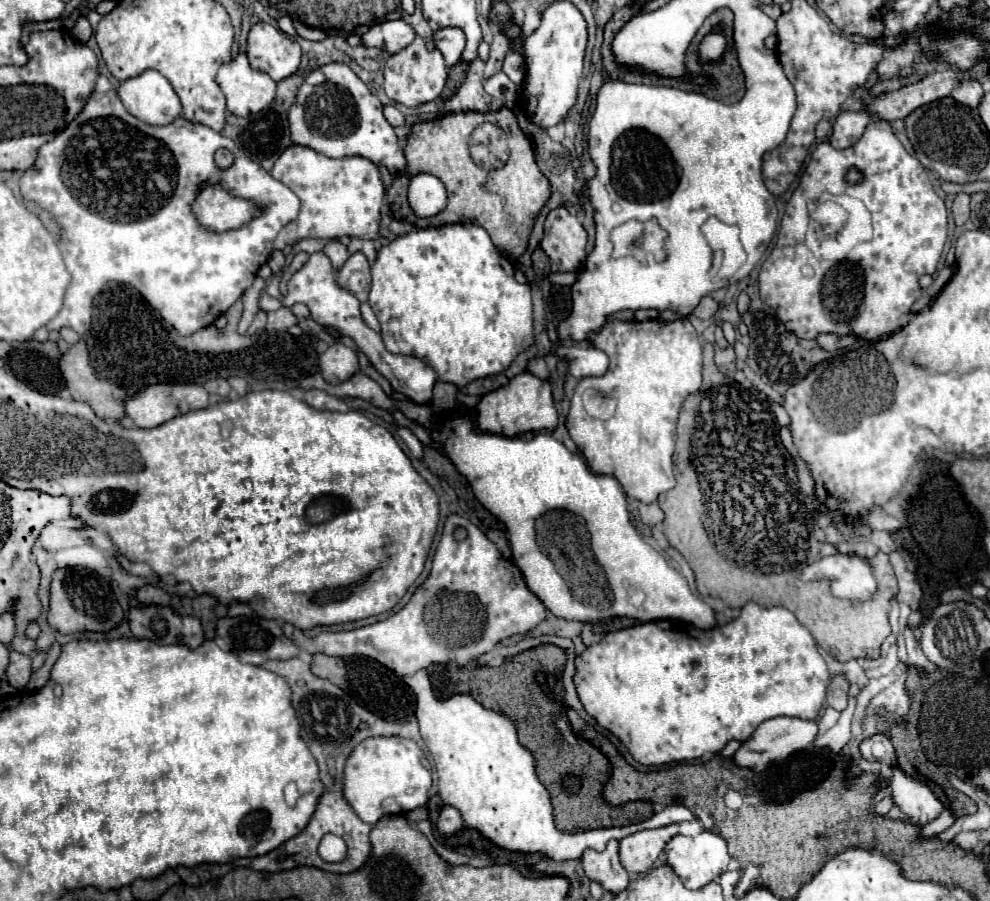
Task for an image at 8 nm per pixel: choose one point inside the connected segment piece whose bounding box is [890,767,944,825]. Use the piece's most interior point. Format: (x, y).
(917, 800)

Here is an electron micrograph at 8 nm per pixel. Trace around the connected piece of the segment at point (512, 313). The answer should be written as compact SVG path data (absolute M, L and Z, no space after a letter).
M452 223L452 225L442 225L442 227L432 227L432 229L414 229L406 235L396 237L392 243L382 247L378 251L376 263L372 265L372 287L370 287L370 307L376 313L380 321L380 335L384 339L384 345L390 353L400 353L400 355L414 355L420 357L426 365L430 365L438 381L454 383L456 387L464 387L464 383L470 383L472 379L488 377L502 373L504 369L510 367L510 363L528 347L534 345L534 319L532 319L532 297L530 297L530 285L518 283L514 279L514 265L492 245L490 237L486 235L486 229L474 223Z

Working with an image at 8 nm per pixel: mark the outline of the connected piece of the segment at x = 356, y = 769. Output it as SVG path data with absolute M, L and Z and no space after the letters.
M404 737L364 739L362 743L358 743L354 747L354 751L350 753L350 757L346 761L346 769L344 769L344 779L346 779L344 781L344 797L346 797L346 801L358 813L358 817L370 825L374 825L384 815L400 815L400 813L408 813L416 807L426 805L428 789L432 787L432 777L430 777L430 771L422 767L420 759L422 759L422 751L412 739L404 739Z

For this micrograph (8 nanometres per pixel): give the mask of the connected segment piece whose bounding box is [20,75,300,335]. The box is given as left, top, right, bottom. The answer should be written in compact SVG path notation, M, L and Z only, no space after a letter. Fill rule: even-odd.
M106 75L98 77L86 107L78 113L78 117L52 141L38 149L34 165L20 177L20 193L24 199L46 209L62 229L58 247L72 275L64 305L46 327L50 331L70 327L80 335L90 329L94 297L110 281L138 289L140 295L156 311L160 311L162 319L168 321L180 335L192 335L198 329L212 325L214 319L238 301L252 285L260 265L264 265L274 251L272 243L278 231L288 225L288 221L294 221L300 211L300 199L284 183L272 179L272 175L258 163L250 161L236 143L222 133L184 117L178 117L174 123L164 127L154 127L144 121L138 123L134 115L122 109L122 101ZM220 147L234 153L234 165L226 171L220 171L214 163L214 153ZM200 185L220 185L228 189L232 197L254 201L260 211L258 217L240 229L224 233L204 229L192 213L192 203L198 197Z

